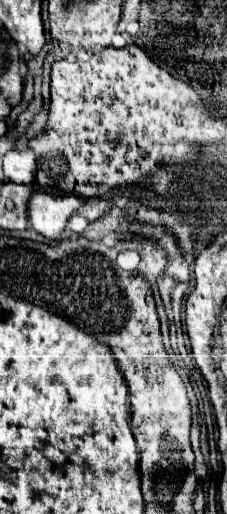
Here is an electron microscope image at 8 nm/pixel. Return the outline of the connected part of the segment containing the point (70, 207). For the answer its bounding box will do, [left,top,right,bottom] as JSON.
[29,192,81,240]

